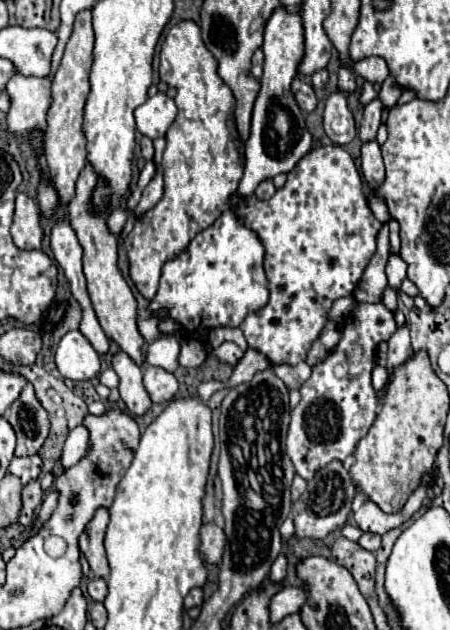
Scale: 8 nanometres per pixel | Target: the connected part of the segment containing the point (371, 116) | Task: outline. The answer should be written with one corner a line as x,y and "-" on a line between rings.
376,97
374,101
370,101
364,107
364,115
362,115
362,121
360,121
360,139
362,141
370,141
370,139
376,137
380,117
382,117
382,101

